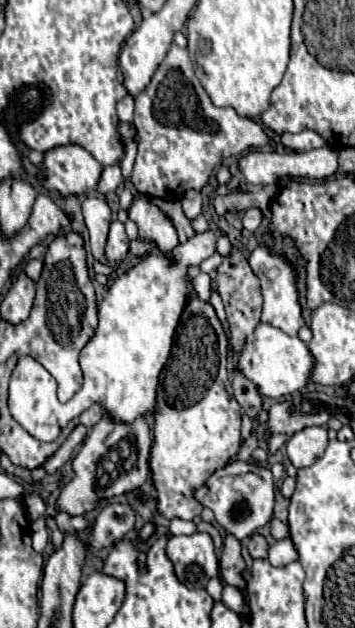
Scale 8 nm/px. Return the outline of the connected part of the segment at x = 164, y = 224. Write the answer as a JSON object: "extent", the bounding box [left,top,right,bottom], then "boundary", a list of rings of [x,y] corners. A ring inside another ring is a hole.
{"extent":[128,190,178,254],"boundary":[[[134,190],[134,202],[128,210],[128,218],[138,224],[142,238],[150,238],[158,244],[162,254],[170,254],[178,246],[178,234],[170,216],[156,206],[148,196],[140,196]]]}

